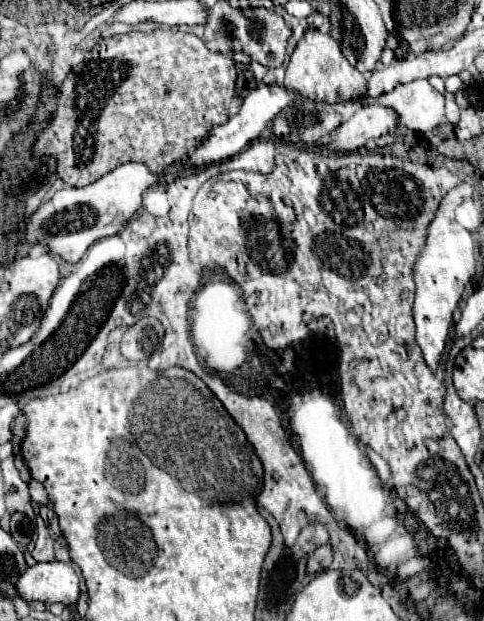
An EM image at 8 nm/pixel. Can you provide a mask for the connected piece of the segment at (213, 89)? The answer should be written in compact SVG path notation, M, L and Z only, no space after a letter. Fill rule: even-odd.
M155 29L151 33L139 33L139 31L131 31L127 35L115 35L115 37L109 37L109 39L101 39L85 57L83 63L79 63L77 67L71 69L71 73L67 75L67 79L63 81L61 85L61 91L57 95L57 111L53 113L53 119L47 123L47 127L37 135L35 143L33 143L33 157L43 157L43 155L55 155L57 157L57 175L59 179L63 179L65 183L73 185L73 187L85 187L85 185L91 185L95 183L97 179L101 179L103 175L111 173L113 169L117 169L119 165L123 163L129 163L129 161L137 161L137 163L147 163L153 171L161 169L161 167L167 167L171 165L173 161L185 157L187 153L191 153L199 139L207 135L207 131L213 127L213 125L221 125L225 123L229 117L227 117L227 109L229 109L229 103L235 95L235 79L237 79L237 69L235 69L235 61L229 57L229 55L215 55L211 53L205 43L193 35L193 33L181 33L181 31L171 31L171 29ZM117 61L121 61L121 71L123 71L123 77L119 79L119 85L117 85Z

